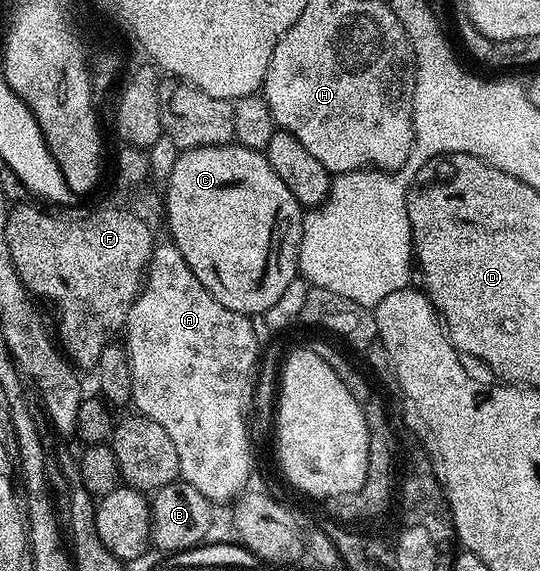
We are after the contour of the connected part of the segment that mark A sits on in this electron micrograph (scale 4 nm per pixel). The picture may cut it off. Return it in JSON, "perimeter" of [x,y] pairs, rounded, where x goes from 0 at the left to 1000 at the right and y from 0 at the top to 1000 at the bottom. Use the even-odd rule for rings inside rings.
{"perimeter":[[[304,419],[298,429],[294,424],[283,434],[267,497],[237,546],[233,609],[237,641],[244,651],[244,709],[250,722],[257,729],[285,734],[285,741],[293,741],[293,748],[307,753],[307,762],[315,762],[322,785],[330,788],[333,835],[344,846],[357,849],[367,860],[374,860],[374,867],[381,867],[381,874],[394,881],[406,881],[406,877],[435,879],[437,872],[454,862],[459,848],[457,834],[465,828],[465,818],[470,813],[467,779],[459,774],[459,723],[463,730],[463,711],[469,708],[474,687],[474,662],[469,655],[476,651],[478,627],[483,618],[481,604],[474,599],[474,576],[467,571],[467,562],[465,553],[441,545],[426,545],[426,538],[411,538],[411,531],[404,531],[404,524],[396,524],[396,517],[389,517],[389,510],[381,510],[381,503],[374,503],[374,496],[367,496],[367,482],[359,482],[359,475],[352,475],[352,468],[344,461],[344,454],[337,454],[337,440],[330,440],[330,433],[311,419]]]}

